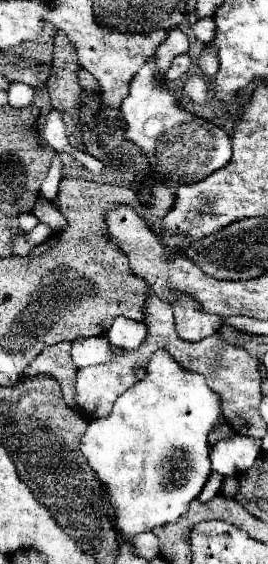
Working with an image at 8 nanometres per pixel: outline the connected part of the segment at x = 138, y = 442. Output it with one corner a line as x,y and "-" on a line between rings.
158,350
148,362
146,378
116,400
114,410
108,418
90,422
86,434
80,440
80,452
84,454
90,468
98,474
98,480
110,492
112,504
116,506
118,514
118,518
114,518
116,530
124,538
132,538
156,526
176,522
186,506
194,498
198,498
204,482
212,472
208,458
208,432
216,426
218,420
222,420
220,402
218,396
208,388
206,380
200,374
180,370
170,354

